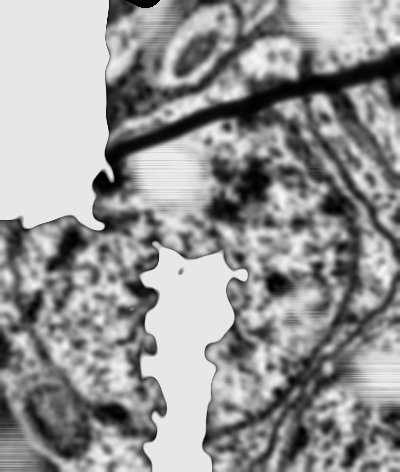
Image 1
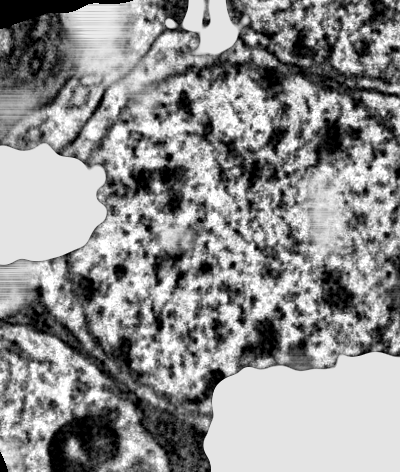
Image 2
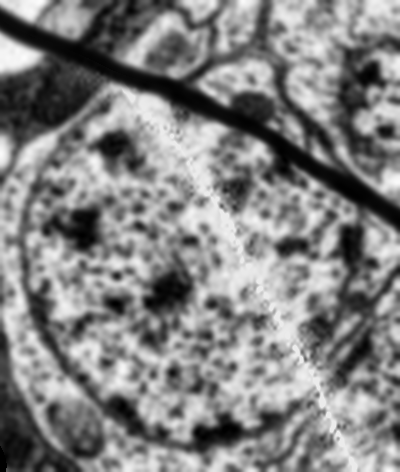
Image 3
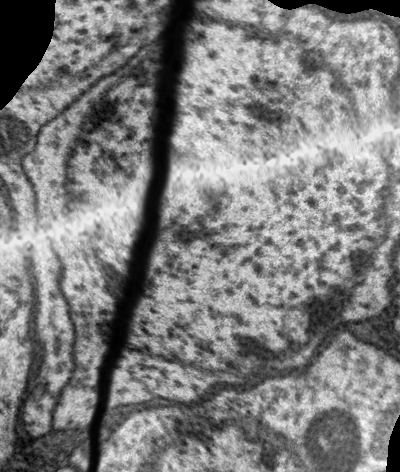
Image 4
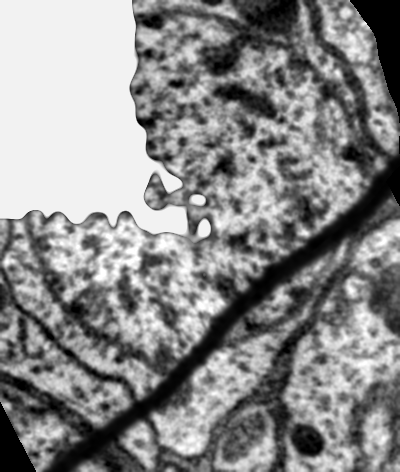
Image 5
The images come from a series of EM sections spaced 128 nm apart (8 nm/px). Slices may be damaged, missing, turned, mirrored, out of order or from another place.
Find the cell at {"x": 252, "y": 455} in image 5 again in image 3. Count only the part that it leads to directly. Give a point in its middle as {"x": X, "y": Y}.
{"x": 169, "y": 49}

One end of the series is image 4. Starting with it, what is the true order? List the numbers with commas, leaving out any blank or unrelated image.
4, 5, 2, 1, 3

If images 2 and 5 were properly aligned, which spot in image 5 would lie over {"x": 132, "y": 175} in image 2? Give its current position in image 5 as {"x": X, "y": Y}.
{"x": 162, "y": 312}

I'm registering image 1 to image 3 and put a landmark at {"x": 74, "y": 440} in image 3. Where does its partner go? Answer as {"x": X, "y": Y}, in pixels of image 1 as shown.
{"x": 58, "y": 434}

